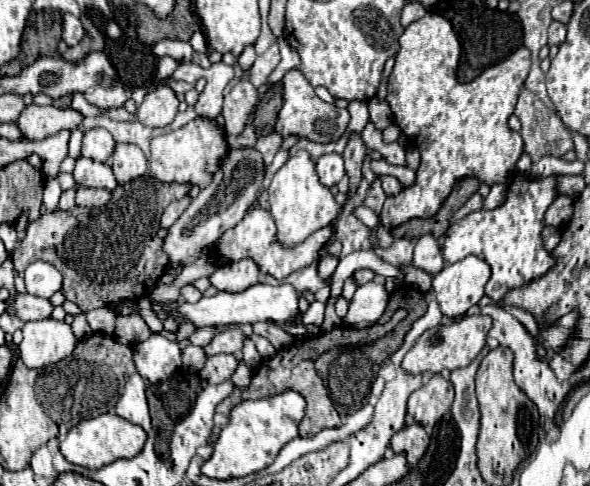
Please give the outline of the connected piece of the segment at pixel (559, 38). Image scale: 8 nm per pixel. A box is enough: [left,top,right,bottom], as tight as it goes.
[548,21,566,45]

